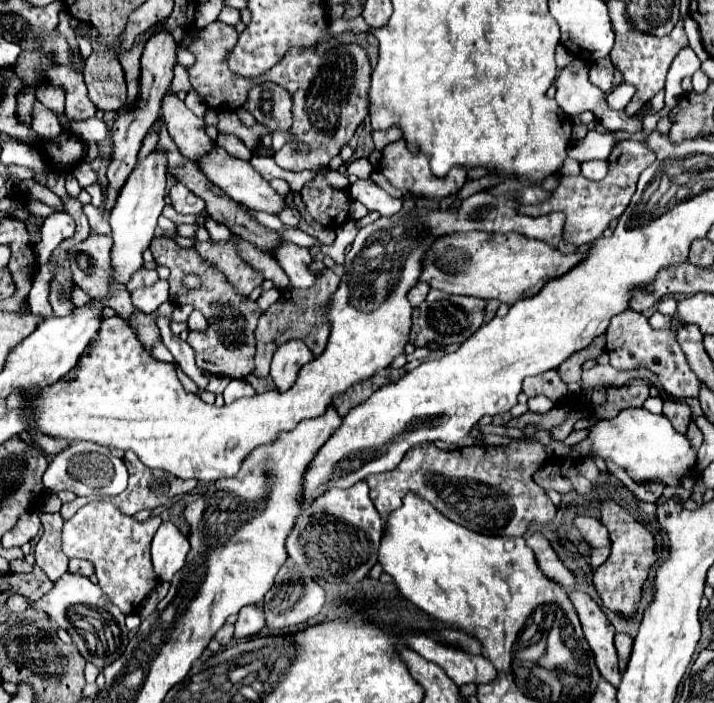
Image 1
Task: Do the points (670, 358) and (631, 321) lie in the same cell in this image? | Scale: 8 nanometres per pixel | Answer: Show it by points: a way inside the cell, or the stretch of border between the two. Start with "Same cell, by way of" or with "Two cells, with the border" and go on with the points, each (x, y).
Same cell, by way of (647, 345)

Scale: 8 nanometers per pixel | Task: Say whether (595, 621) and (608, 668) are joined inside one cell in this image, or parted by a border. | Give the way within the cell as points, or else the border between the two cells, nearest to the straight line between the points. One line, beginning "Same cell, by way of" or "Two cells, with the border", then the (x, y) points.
Same cell, by way of (599, 632), (598, 651)

